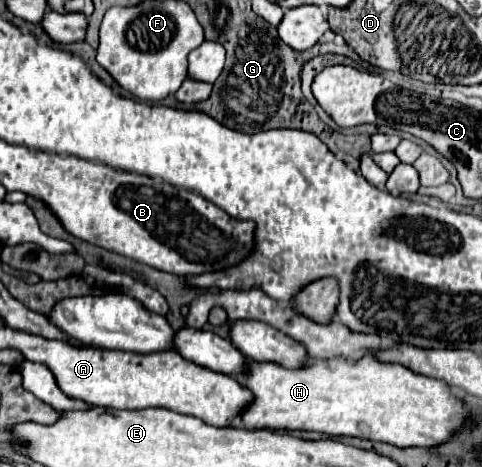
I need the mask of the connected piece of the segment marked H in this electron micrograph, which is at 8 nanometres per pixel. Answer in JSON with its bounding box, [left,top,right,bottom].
[238,355,466,447]

